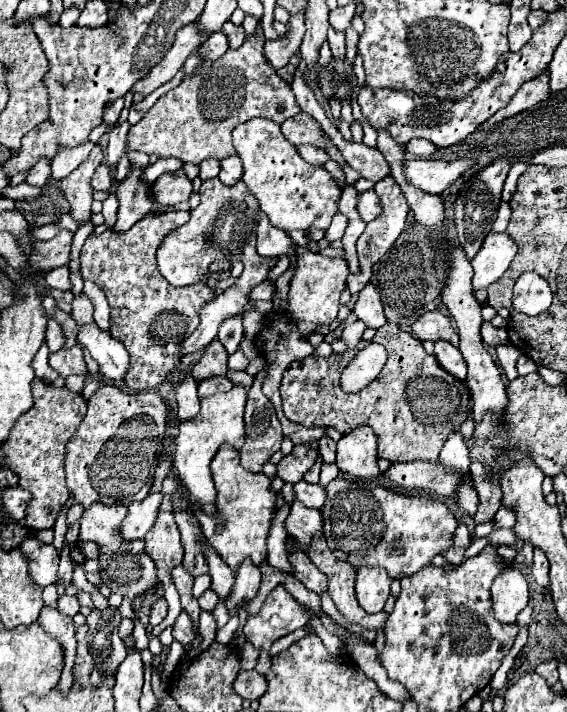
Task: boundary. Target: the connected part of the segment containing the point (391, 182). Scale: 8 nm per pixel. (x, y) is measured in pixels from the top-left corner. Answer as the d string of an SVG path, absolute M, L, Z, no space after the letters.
M386 176L386 178L382 178L380 182L376 182L374 192L376 192L378 198L380 198L382 214L376 216L376 220L368 222L368 224L366 224L366 230L364 230L362 236L358 238L356 248L358 248L358 258L360 258L360 268L362 268L362 272L348 276L348 290L350 290L352 296L358 296L358 292L368 284L368 278L370 278L370 274L372 274L372 266L374 266L374 264L388 252L388 248L394 244L394 240L396 240L398 234L402 232L404 222L406 222L406 216L408 216L408 212L410 212L406 200L404 200L404 194L400 192L400 186L396 184L396 180L394 180L392 176Z

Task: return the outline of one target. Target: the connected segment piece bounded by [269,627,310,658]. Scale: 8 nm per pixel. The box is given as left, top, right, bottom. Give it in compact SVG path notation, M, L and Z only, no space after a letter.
M303 627L277 640L269 650L270 657L273 658L280 652L287 650L294 642L302 639L307 634L310 634L310 630L308 630L306 627Z

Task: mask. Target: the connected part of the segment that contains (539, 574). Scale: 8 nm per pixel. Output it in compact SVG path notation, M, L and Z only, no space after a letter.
M534 548L534 566L532 566L532 576L540 586L548 586L548 558L540 548Z

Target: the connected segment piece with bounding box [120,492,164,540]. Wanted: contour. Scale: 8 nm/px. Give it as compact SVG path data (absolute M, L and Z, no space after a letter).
M156 492L156 494L148 494L142 502L132 502L128 506L128 516L120 528L124 540L144 538L152 530L156 518L158 518L158 512L160 512L162 498L164 498L164 494Z

